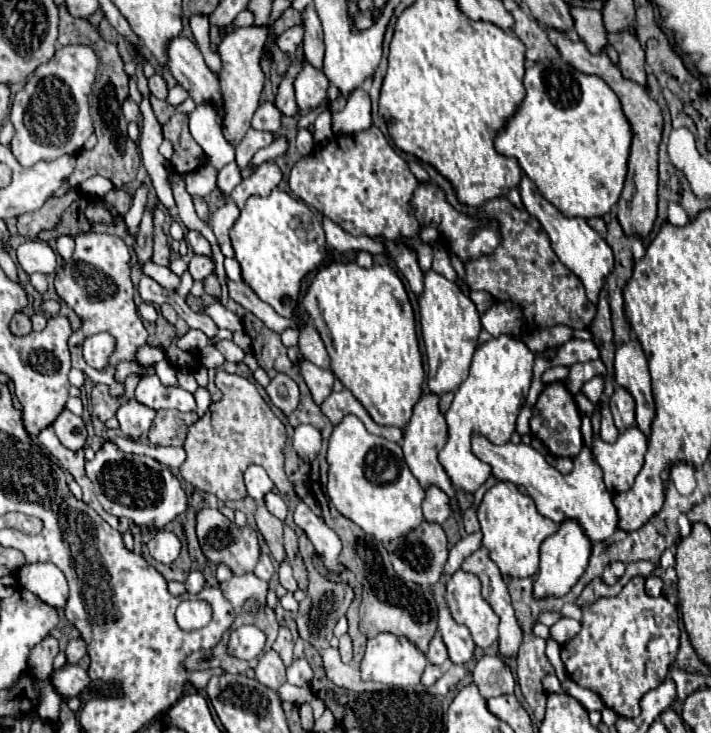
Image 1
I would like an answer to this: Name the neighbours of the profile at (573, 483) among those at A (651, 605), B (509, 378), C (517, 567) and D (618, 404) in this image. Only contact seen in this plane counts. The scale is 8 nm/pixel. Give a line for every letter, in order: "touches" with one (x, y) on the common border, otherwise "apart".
A: apart
B: touches (490, 441)
C: touches (539, 511)
D: apart

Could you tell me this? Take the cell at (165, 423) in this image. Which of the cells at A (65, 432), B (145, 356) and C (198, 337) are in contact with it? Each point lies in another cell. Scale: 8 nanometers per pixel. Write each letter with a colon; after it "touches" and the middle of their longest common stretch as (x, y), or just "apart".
A: apart
B: apart
C: apart

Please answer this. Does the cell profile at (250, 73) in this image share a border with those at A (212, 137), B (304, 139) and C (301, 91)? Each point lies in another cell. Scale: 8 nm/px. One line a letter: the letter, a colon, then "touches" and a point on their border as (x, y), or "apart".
A: touches (221, 128)
B: apart
C: apart

